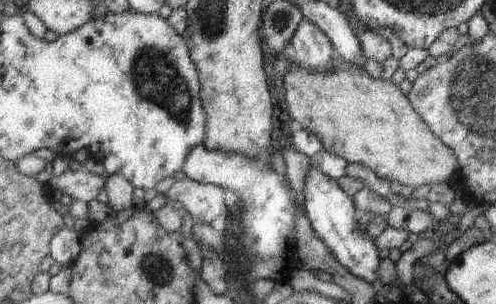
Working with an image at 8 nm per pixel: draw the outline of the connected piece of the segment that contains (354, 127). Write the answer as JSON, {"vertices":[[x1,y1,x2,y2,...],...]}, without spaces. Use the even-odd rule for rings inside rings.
{"vertices":[[343,61,347,69,305,71,293,67,283,75,287,109,295,125,319,137,323,151,369,167,381,179,418,188,426,183,450,183,458,171,457,157,427,127,399,86,373,78,364,68]]}

